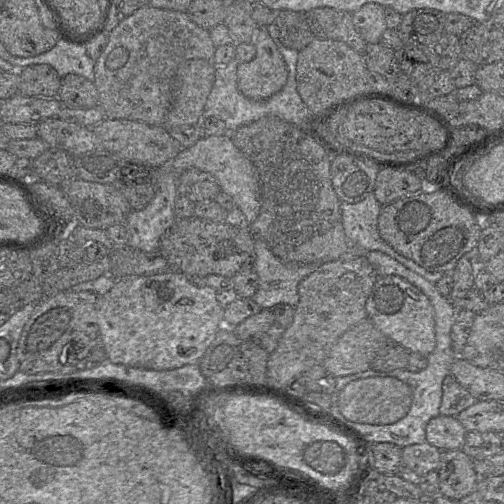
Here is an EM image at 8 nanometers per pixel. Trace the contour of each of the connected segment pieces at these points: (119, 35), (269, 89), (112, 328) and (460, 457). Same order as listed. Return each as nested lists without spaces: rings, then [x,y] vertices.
[[[140,5],[108,33],[108,42],[95,60],[94,85],[98,91],[99,107],[105,119],[125,119],[149,125],[163,125],[173,102],[173,79],[181,63],[191,59],[213,62],[215,46],[209,30],[194,23],[187,12]]]
[[[265,27],[257,28],[253,43],[256,48],[254,58],[249,62],[240,62],[237,67],[237,87],[249,99],[266,100],[285,85],[287,67]]]
[[[168,270],[161,274],[148,276],[132,276],[116,279],[114,286],[97,300],[97,324],[100,329],[106,358],[115,364],[152,369],[171,370],[188,364],[198,364],[206,349],[210,345],[217,331],[224,325],[224,308],[216,298],[217,291],[209,286],[198,285],[196,281],[177,270]]]
[[[461,449],[441,451],[439,467],[439,493],[459,501],[477,488],[473,459]]]

